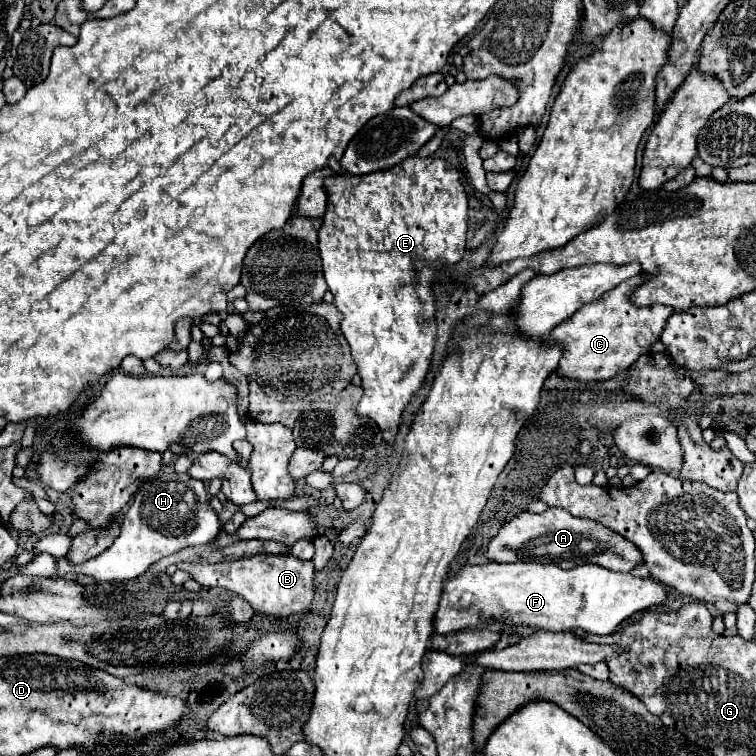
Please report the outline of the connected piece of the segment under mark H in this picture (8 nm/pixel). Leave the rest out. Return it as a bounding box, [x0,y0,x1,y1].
[52,471,222,583]

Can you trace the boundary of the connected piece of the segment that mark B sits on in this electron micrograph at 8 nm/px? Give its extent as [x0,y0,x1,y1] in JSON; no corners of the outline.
[178,555,314,617]

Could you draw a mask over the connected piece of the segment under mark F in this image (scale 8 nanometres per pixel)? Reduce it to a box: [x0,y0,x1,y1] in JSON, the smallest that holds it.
[434,561,672,635]

